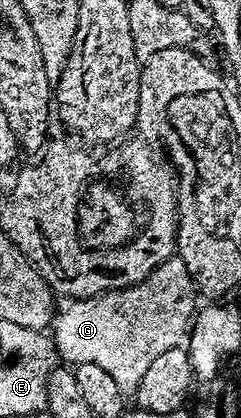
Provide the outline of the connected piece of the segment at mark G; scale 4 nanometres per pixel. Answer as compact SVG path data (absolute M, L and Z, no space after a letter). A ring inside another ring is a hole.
M173 257L135 287L108 291L95 299L61 298L55 304L50 328L59 358L68 365L98 365L118 381L121 391L135 392L154 357L181 342L194 311L192 290L194 284L186 265L179 257Z

